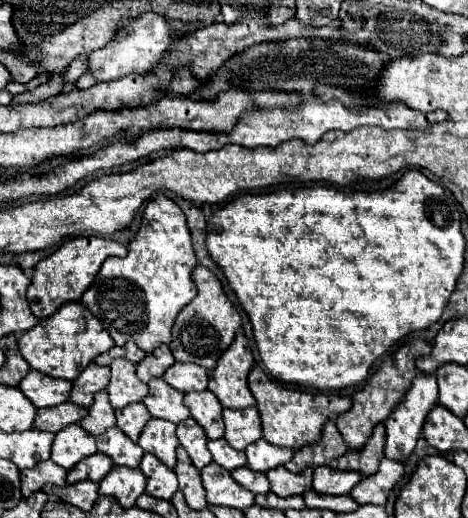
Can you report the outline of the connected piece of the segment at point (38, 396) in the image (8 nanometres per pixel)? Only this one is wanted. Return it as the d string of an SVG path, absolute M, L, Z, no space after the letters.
M30 370L20 382L20 390L36 408L48 408L58 406L70 398L72 382L50 378L38 370Z

